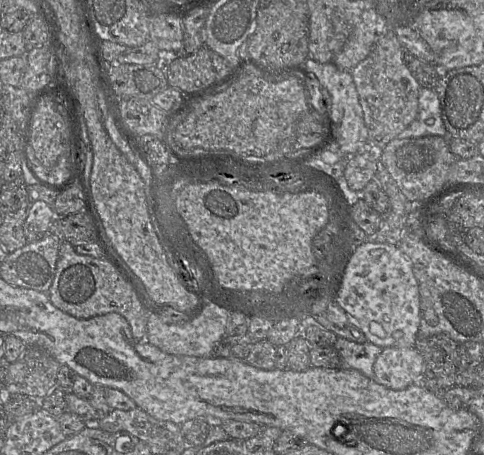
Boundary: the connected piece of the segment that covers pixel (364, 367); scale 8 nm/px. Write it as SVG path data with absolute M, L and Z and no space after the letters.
M338 337L333 346L341 359L340 368L355 369L374 379L374 363L383 348L368 341L356 343L342 337Z

